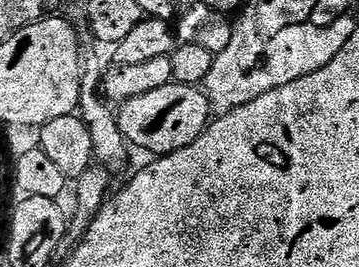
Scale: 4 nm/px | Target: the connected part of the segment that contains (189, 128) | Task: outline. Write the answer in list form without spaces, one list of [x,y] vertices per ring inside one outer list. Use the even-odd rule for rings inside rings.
[[[173,81],[164,84],[164,88],[155,88],[152,92],[144,92],[144,96],[134,96],[132,100],[121,103],[116,110],[120,132],[126,137],[127,143],[138,150],[147,150],[150,156],[161,156],[180,152],[180,148],[188,148],[192,140],[196,140],[204,133],[212,121],[210,108],[210,97],[206,95],[205,89],[180,84]]]

